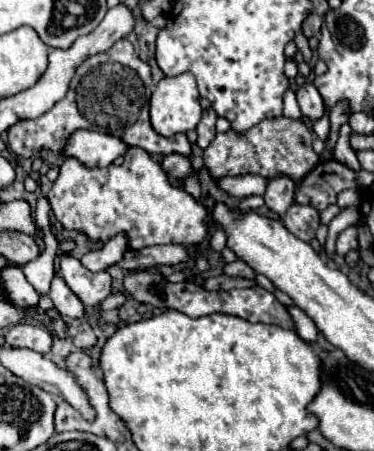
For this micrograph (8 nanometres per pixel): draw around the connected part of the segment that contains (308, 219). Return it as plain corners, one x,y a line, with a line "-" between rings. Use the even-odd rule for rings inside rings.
292,203
282,219
290,233
308,243
314,239
316,229
320,225
320,213
312,205
300,205
300,203

